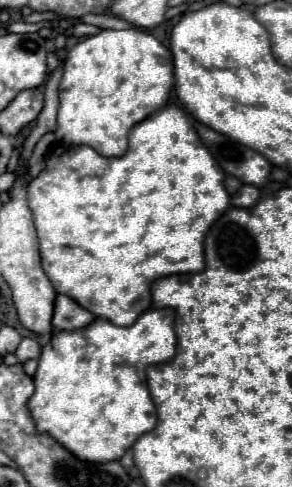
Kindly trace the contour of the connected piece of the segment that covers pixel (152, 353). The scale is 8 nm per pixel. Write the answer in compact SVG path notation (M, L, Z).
M149 308L135 320L135 324L125 328L115 326L105 318L95 318L91 324L83 328L55 332L49 344L43 346L39 366L33 376L35 394L27 404L35 418L37 430L51 434L79 460L95 464L119 460L141 434L151 432L157 424L157 410L155 404L151 402L143 370L151 364L169 362L175 356L177 338L173 330L173 320L175 310Z

